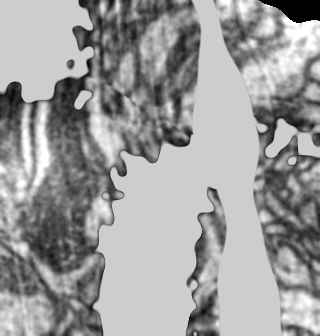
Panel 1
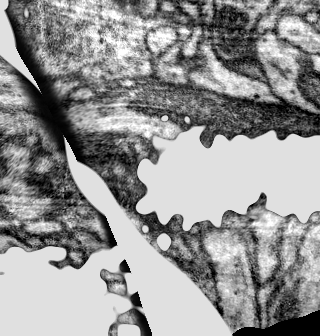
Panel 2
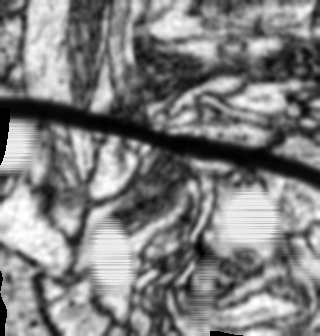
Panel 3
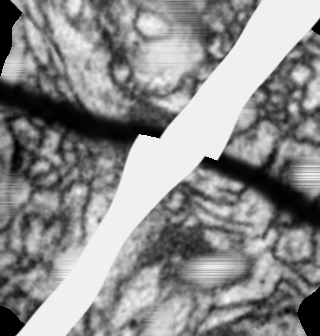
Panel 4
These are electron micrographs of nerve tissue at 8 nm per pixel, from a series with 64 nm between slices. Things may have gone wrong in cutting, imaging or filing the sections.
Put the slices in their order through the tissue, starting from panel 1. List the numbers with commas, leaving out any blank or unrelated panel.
1, 3, 4, 2

